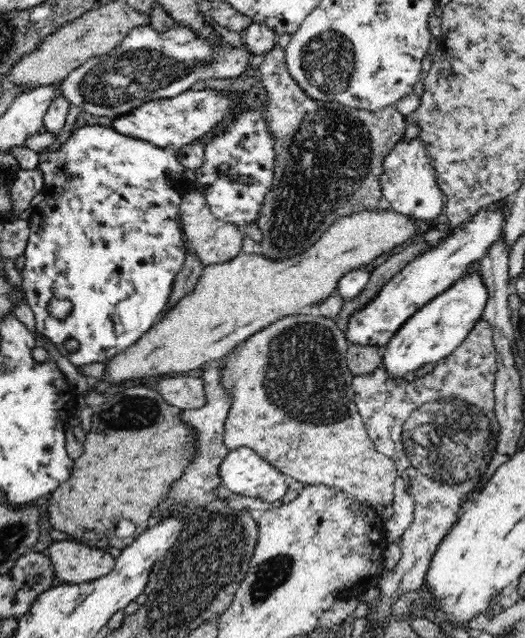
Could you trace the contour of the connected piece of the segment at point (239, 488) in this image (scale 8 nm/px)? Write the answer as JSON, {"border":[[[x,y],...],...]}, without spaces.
{"border":[[[246,446],[230,450],[221,463],[219,477],[230,492],[264,502],[276,502],[289,490],[284,473]]]}

